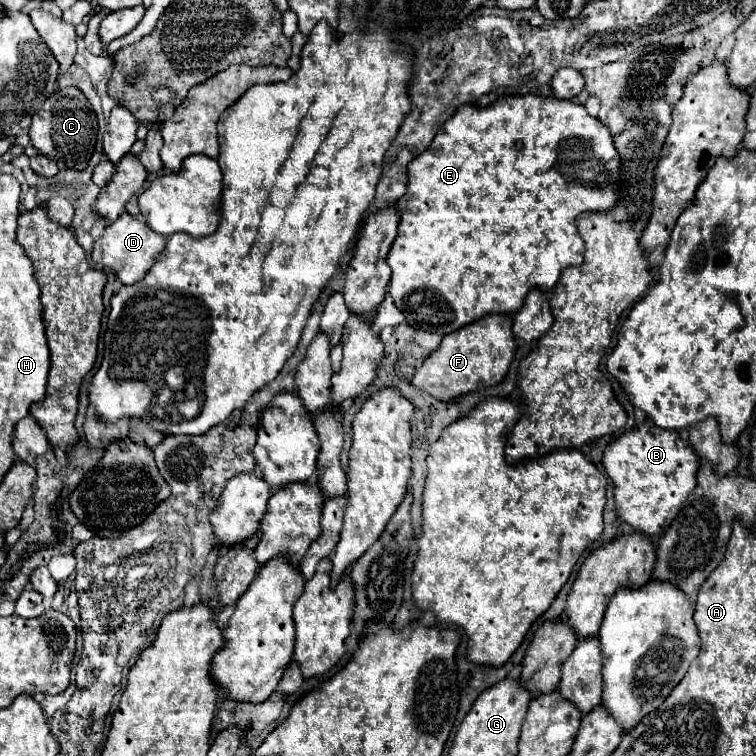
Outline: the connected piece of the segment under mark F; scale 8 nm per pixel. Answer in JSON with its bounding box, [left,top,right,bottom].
[411,314,515,400]

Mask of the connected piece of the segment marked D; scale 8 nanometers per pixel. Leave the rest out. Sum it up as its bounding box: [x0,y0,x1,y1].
[91,212,167,284]

